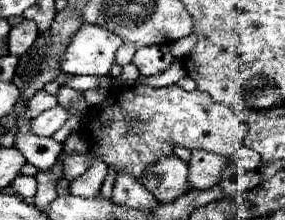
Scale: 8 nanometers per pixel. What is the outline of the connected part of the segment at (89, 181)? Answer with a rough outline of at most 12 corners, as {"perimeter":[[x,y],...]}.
{"perimeter":[[95,152],[89,170],[71,180],[71,194],[95,196],[107,164]]}

